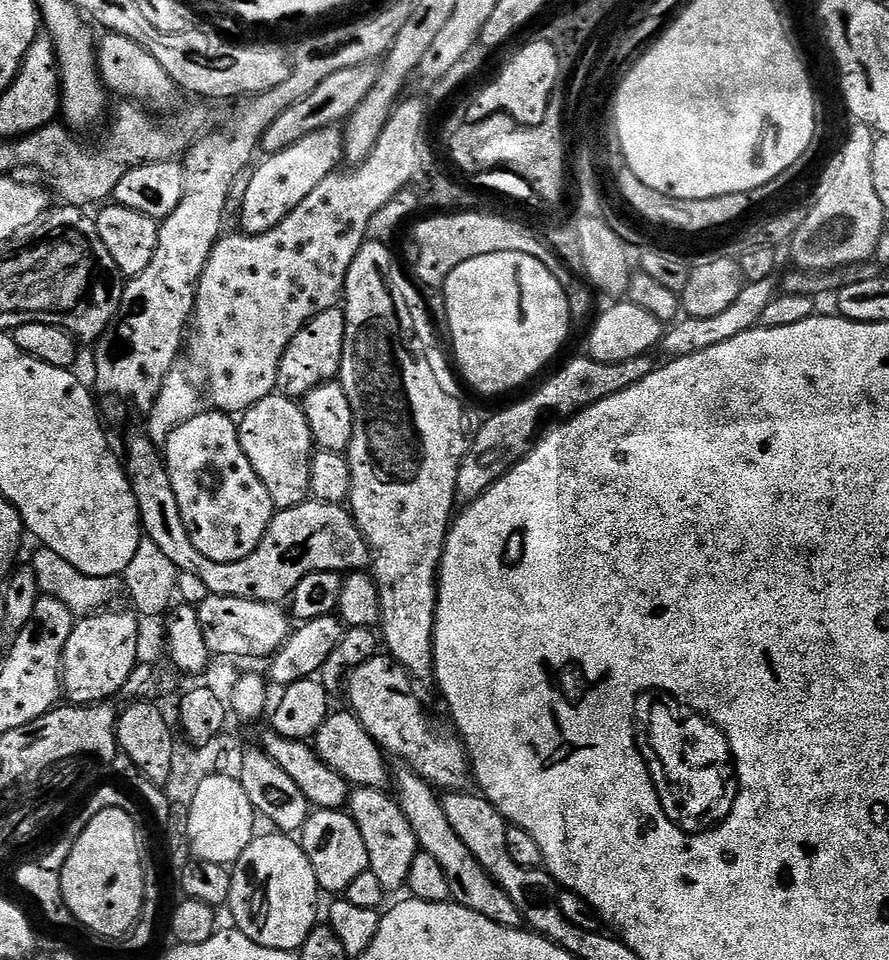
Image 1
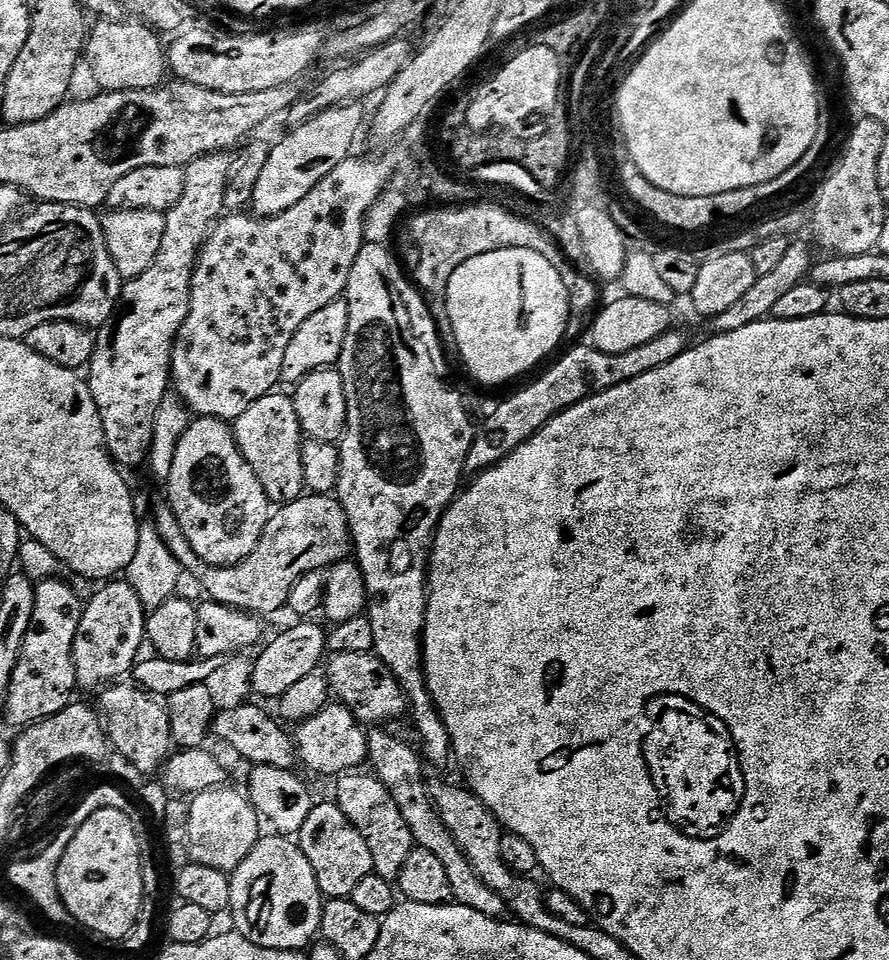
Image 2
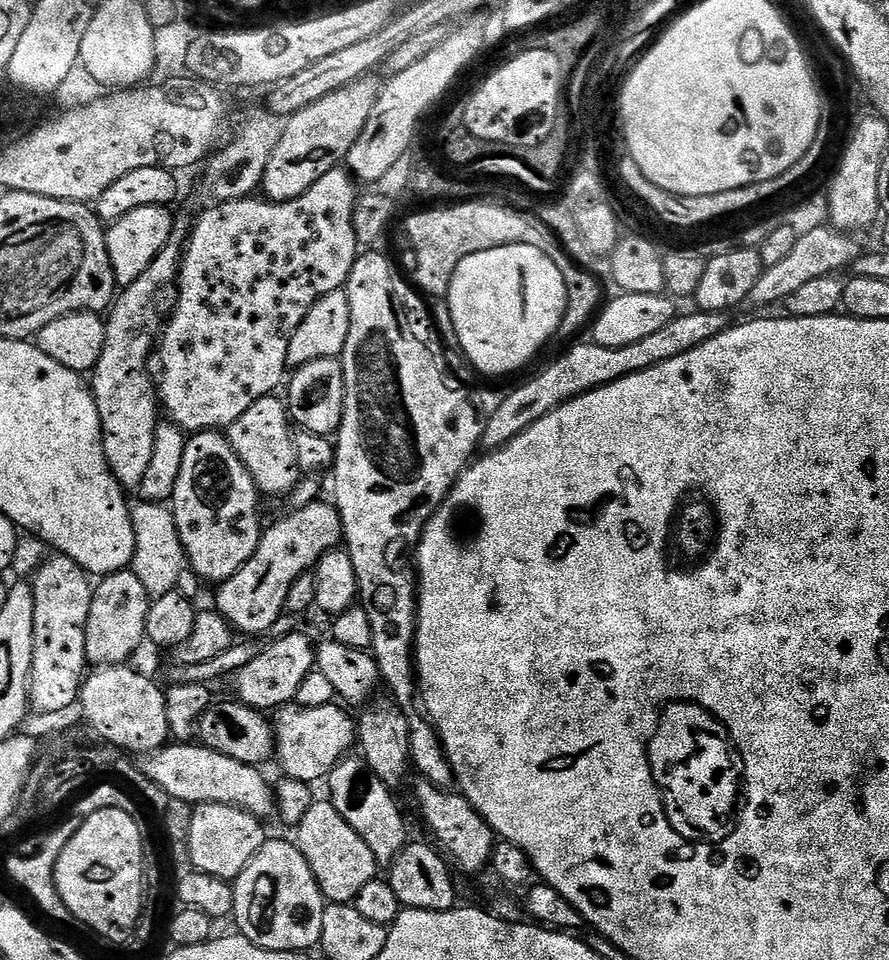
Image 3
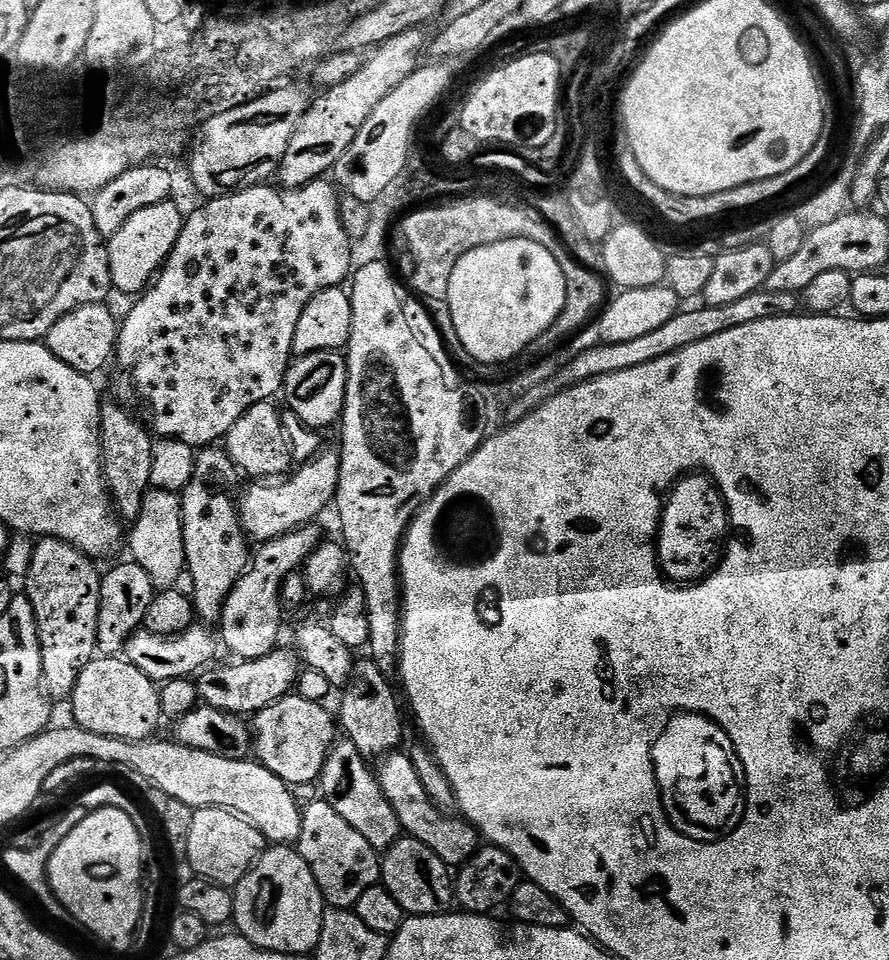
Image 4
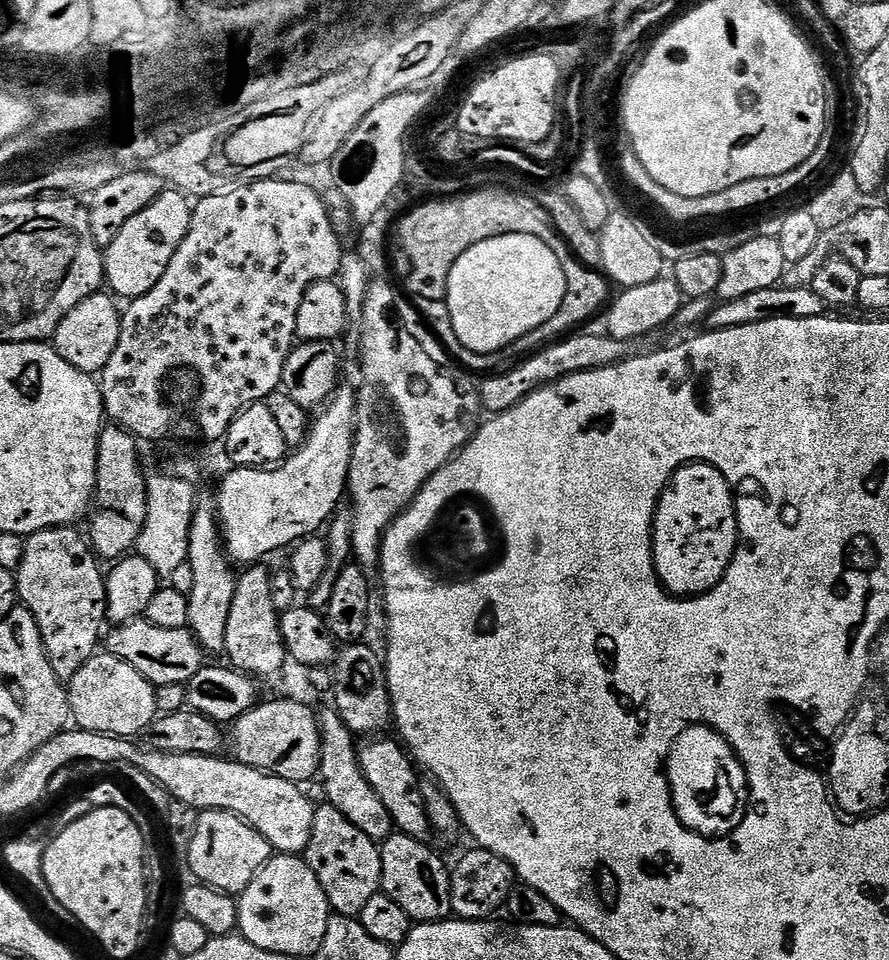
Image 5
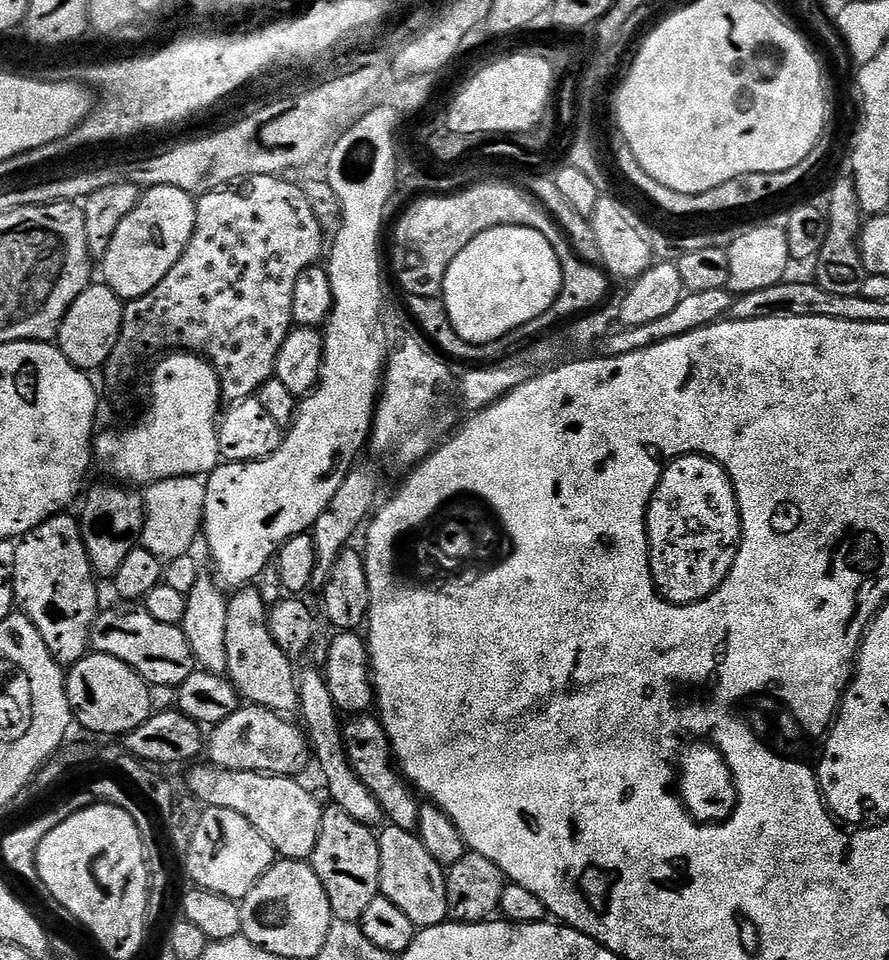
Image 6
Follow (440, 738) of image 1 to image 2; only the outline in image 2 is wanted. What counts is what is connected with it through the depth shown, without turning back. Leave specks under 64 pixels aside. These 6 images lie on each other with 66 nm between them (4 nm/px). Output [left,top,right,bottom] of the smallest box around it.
[326,652,409,726]

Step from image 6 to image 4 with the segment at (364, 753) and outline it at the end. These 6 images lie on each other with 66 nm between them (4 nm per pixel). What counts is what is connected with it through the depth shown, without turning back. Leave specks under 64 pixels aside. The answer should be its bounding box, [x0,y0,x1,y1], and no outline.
[378,750,482,869]

